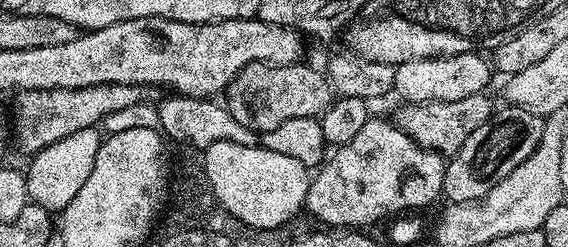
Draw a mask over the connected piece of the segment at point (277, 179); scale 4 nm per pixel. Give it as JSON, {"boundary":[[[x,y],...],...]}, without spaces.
{"boundary":[[[212,142],[204,156],[211,192],[240,222],[254,228],[280,227],[303,211],[312,176],[296,158],[261,146],[236,146],[236,142]]]}

